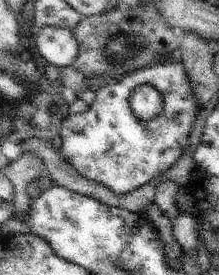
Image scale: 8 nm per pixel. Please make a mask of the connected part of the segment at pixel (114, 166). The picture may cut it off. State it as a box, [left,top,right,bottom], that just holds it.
[59,56,198,195]

